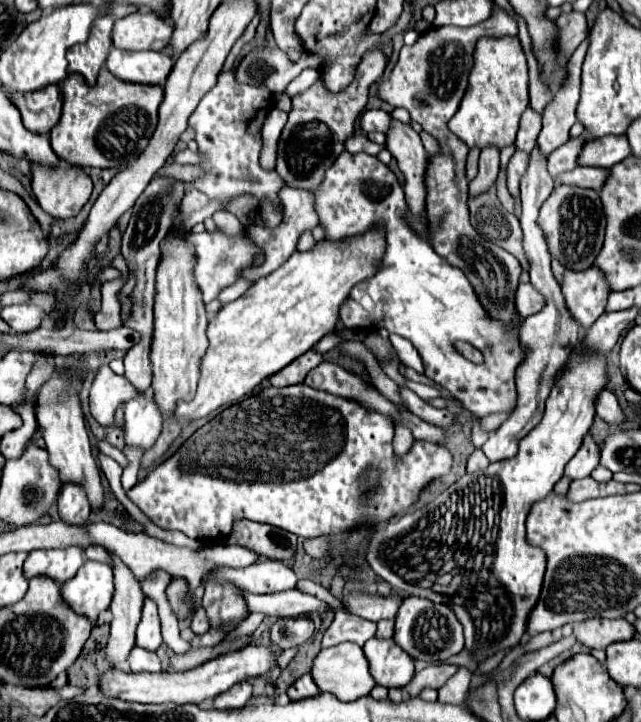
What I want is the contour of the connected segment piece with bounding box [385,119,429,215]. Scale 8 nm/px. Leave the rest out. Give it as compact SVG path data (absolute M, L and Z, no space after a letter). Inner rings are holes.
M391 119L385 147L397 159L399 169L405 175L405 197L407 197L409 211L413 215L423 213L425 195L427 195L423 177L425 177L425 167L427 167L429 155L423 149L419 133L413 131L413 127L409 123Z

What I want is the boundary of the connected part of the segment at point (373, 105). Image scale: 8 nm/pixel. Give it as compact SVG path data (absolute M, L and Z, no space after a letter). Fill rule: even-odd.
M379 83L373 84L370 89L369 89L369 98L367 105L364 109L364 111L370 110L370 109L382 109L389 114L393 111L394 107L391 105L387 104L386 102L382 101L378 96L377 96L377 89L378 89Z

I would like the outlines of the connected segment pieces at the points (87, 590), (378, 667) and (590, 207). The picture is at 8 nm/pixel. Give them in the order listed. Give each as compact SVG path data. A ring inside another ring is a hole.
M85 561L77 575L61 585L61 595L65 603L95 621L101 611L111 605L113 597L113 571L109 565L99 561Z
M373 637L363 645L363 653L369 661L369 671L377 685L387 689L403 689L413 679L413 659L401 647L397 647L393 639L381 641Z
M557 185L551 197L543 203L537 223L541 223L541 231L545 231L549 255L555 257L565 269L585 271L595 263L605 235L605 213L597 191L573 185Z

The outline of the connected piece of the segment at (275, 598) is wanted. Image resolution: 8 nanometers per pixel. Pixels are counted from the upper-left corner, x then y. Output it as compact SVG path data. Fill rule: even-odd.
M289 589L281 593L269 593L269 595L255 595L249 591L243 591L243 597L247 599L247 609L265 613L267 617L299 617L307 615L311 611L329 611L331 607L317 599L315 595L303 593L299 589Z

